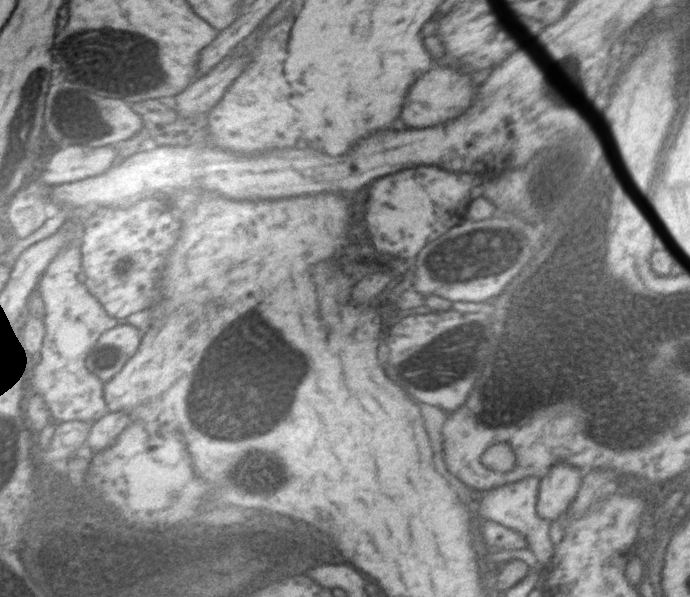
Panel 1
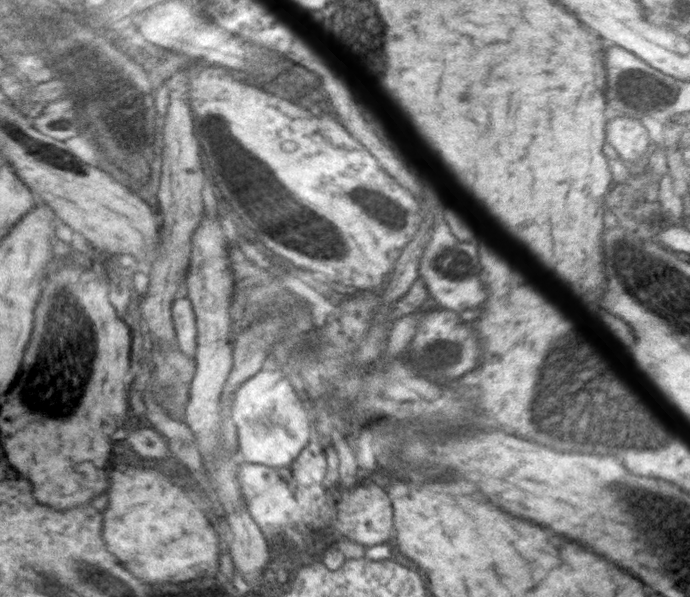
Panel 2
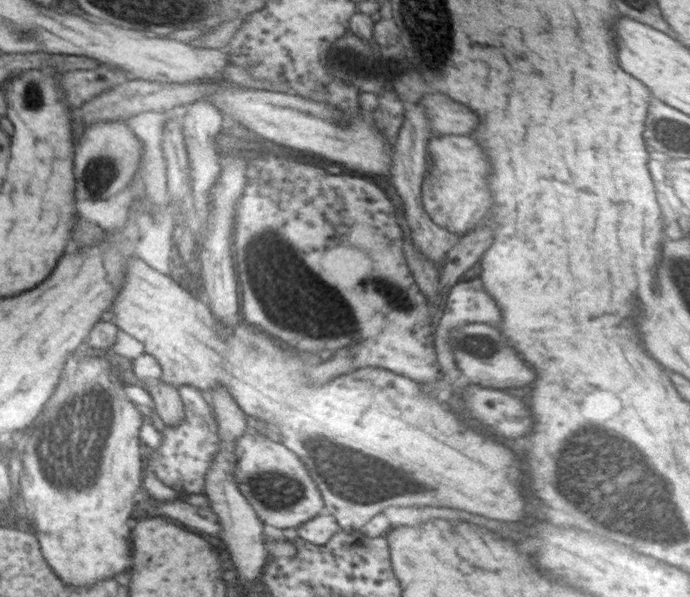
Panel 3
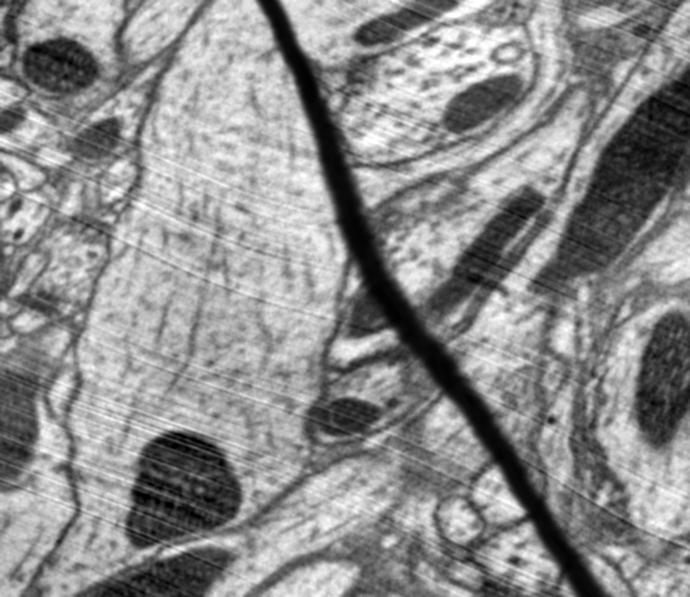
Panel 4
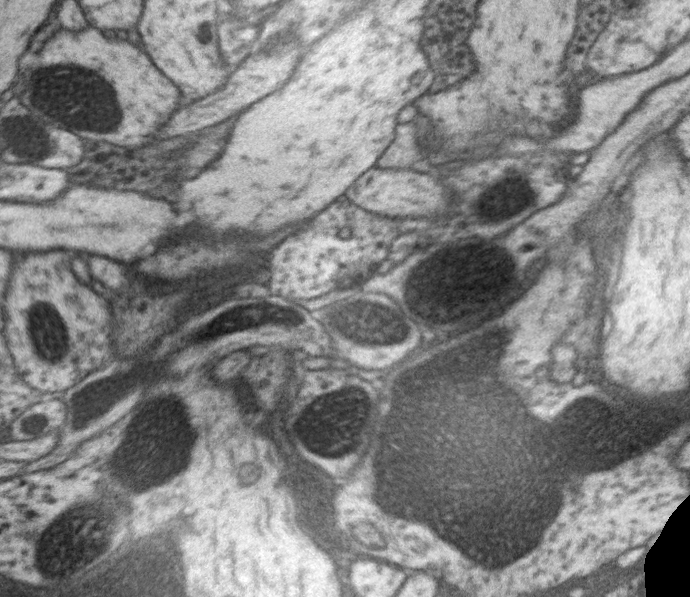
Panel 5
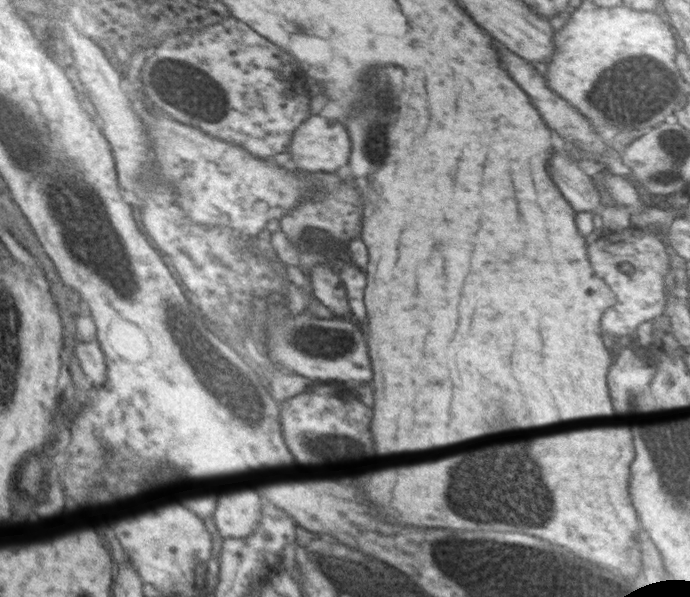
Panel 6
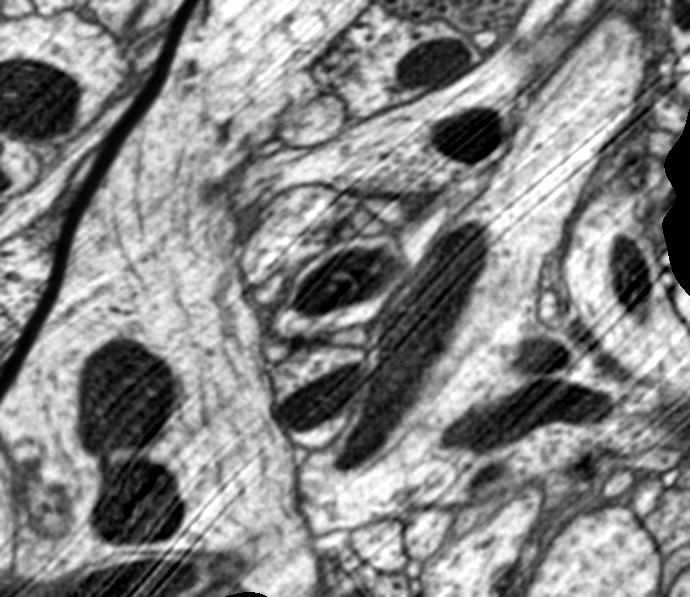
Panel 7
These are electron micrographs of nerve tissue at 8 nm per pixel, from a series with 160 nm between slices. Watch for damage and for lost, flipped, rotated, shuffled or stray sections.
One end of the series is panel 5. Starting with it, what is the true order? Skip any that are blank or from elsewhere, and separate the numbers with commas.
5, 1, 7, 6, 4, 2, 3

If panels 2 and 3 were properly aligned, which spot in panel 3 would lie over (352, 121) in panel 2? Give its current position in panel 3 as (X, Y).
(375, 196)

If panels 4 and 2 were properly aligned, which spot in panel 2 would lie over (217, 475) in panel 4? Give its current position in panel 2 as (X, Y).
(546, 391)

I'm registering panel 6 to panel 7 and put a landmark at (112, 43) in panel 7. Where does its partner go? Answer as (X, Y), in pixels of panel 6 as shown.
(537, 49)

